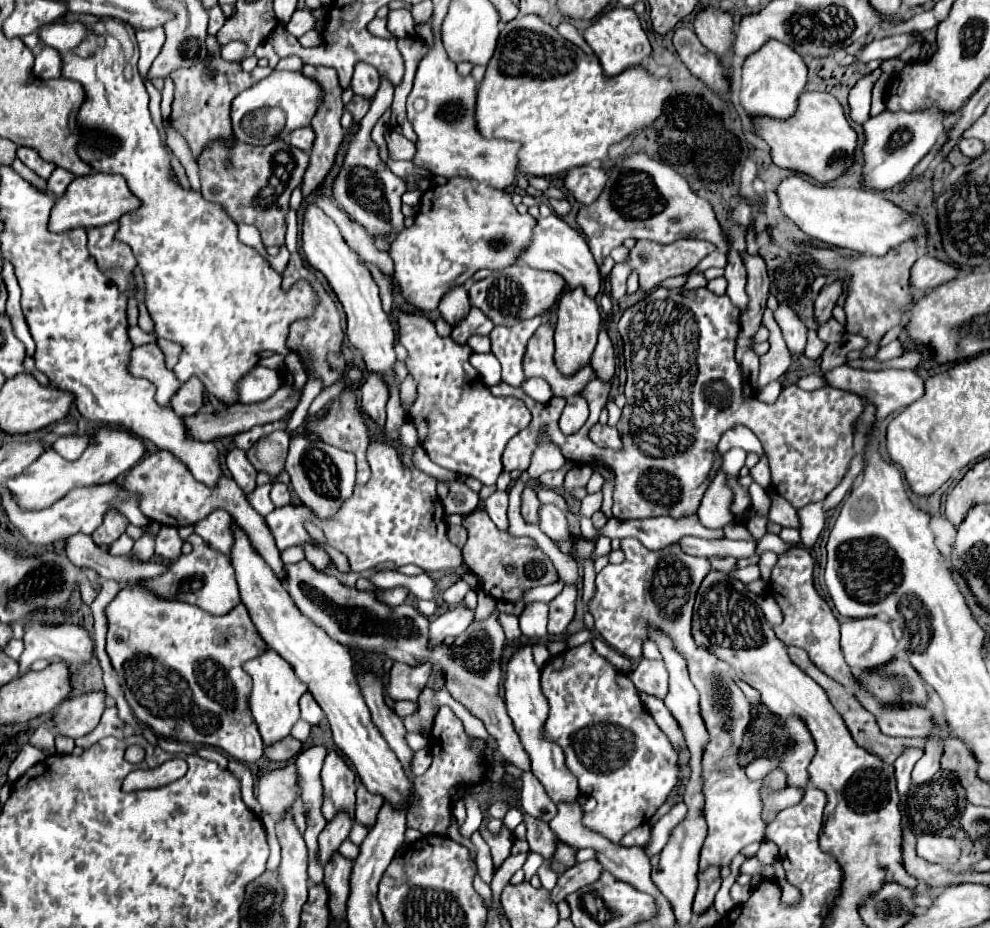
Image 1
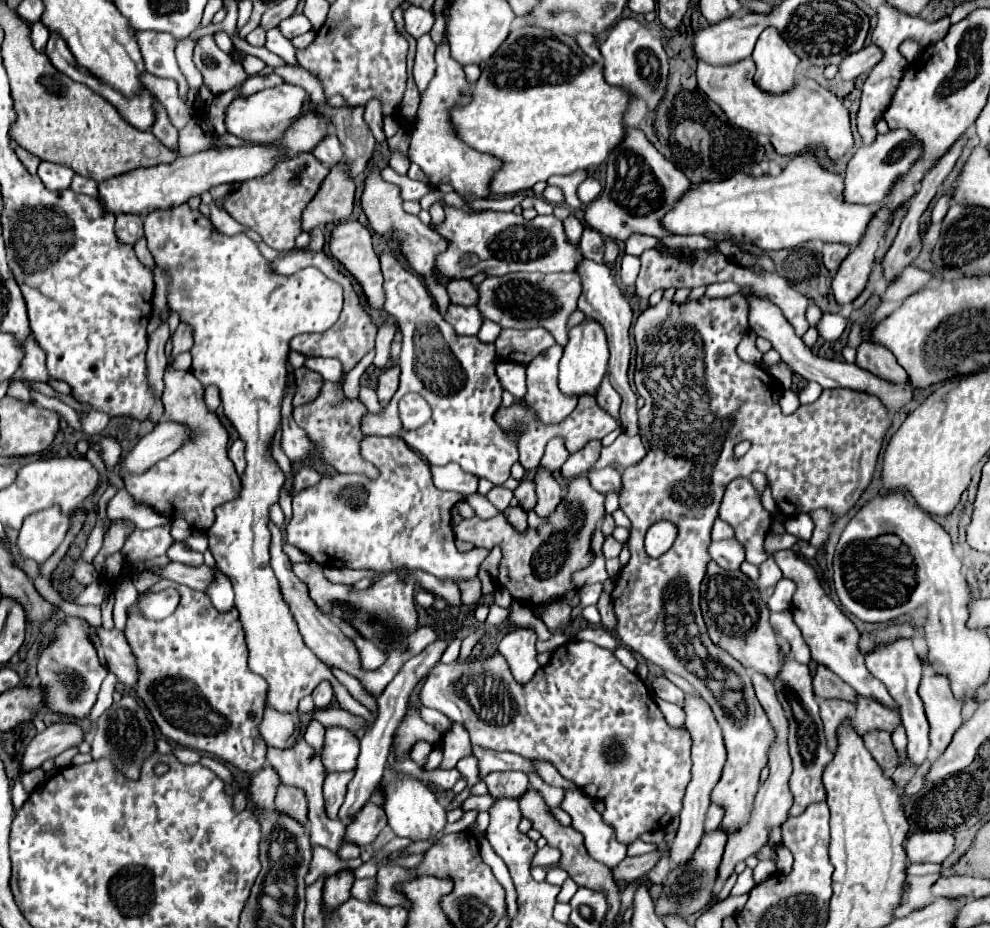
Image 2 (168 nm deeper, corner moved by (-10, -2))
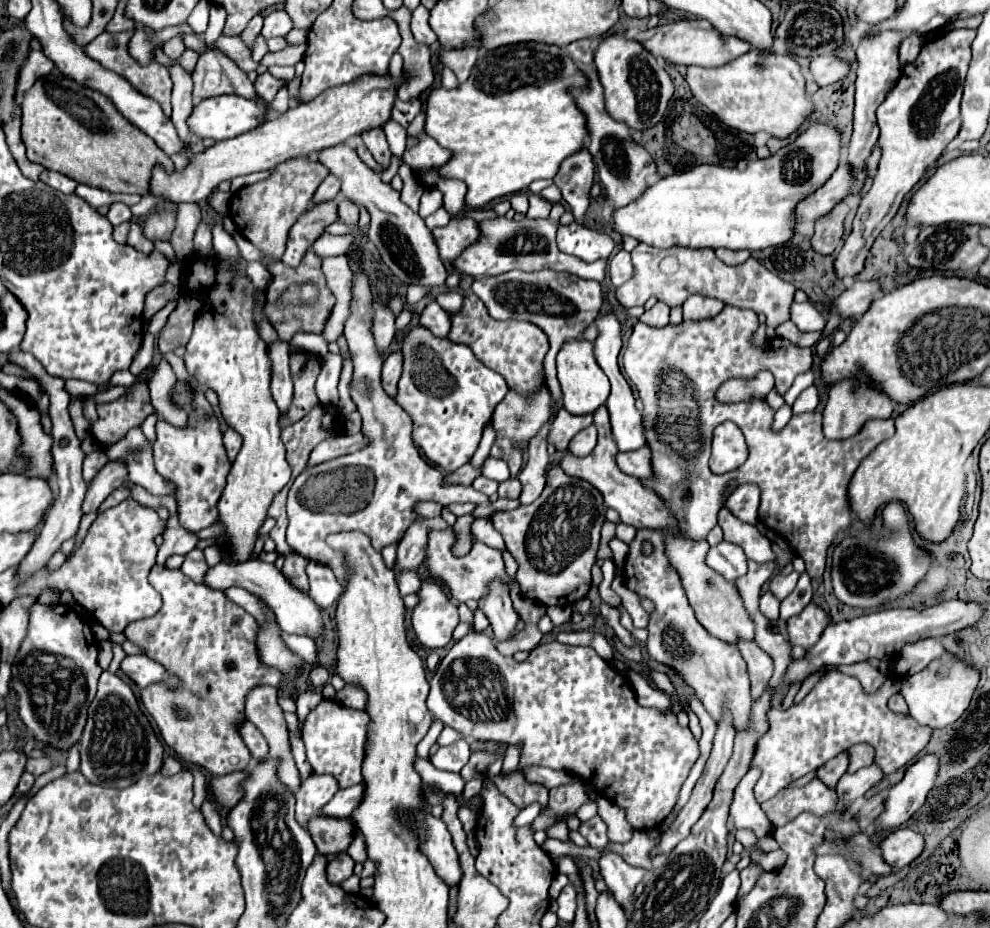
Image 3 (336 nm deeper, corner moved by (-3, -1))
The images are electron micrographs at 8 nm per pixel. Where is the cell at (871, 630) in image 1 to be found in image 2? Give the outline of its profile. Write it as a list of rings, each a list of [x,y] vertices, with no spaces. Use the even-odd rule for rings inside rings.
[[[912,641],[894,643],[892,647],[884,647],[884,651],[872,651],[872,655],[866,655],[866,667],[868,671],[872,671],[874,677],[878,677],[888,687],[888,693],[892,695],[900,711],[900,719],[908,735],[908,759],[914,761],[916,765],[924,763],[930,749],[930,739],[928,739],[928,719],[924,715],[924,705],[916,695],[916,687],[920,685],[922,677],[922,663],[912,647]]]

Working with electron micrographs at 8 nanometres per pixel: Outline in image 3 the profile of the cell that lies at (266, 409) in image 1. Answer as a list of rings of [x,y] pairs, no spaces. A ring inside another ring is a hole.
[[[113,460],[113,462],[107,462],[99,474],[93,478],[89,490],[87,490],[87,496],[85,496],[85,502],[83,502],[83,512],[89,514],[89,512],[95,512],[99,508],[99,504],[115,490],[119,488],[123,482],[127,480],[127,464],[123,460]]]

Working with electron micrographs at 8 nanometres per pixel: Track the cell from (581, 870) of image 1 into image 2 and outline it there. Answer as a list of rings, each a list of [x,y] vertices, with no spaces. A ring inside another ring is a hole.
[[[664,849],[664,851],[652,851],[652,853],[646,853],[646,855],[638,855],[638,857],[626,857],[620,867],[616,867],[616,871],[612,871],[614,879],[618,883],[628,883],[632,879],[638,879],[642,875],[646,875],[662,857],[668,857],[670,855],[670,849]]]

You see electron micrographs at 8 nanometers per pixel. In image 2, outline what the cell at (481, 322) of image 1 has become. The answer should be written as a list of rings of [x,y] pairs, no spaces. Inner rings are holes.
[[[450,303],[448,311],[444,313],[444,321],[454,327],[456,335],[476,335],[482,325],[482,317],[476,307],[464,307],[454,303]]]

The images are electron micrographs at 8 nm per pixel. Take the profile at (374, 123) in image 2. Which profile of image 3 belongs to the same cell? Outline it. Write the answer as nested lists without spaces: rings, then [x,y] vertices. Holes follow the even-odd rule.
[[[381,128],[367,130],[365,134],[361,134],[361,138],[363,138],[367,150],[373,154],[373,158],[387,168],[389,166],[389,158],[391,158],[391,152],[389,152],[389,144],[387,144],[385,132]]]

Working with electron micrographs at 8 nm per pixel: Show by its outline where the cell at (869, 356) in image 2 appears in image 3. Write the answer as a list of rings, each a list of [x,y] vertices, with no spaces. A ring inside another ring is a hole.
[[[855,376],[843,378],[829,392],[829,400],[827,400],[825,414],[823,414],[823,432],[827,438],[835,438],[835,440],[837,438],[849,438],[853,434],[857,434],[859,428],[869,418],[889,418],[893,408],[895,408],[895,402],[885,392],[869,386],[867,382],[863,382]]]

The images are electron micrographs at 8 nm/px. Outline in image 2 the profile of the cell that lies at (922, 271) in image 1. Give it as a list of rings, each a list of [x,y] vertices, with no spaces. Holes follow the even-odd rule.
[[[906,267],[900,275],[896,275],[896,279],[892,279],[892,283],[888,283],[886,291],[880,295],[880,303],[875,312],[876,318],[879,320],[886,318],[887,314],[892,313],[894,309],[904,303],[908,295],[912,295],[916,289],[924,287],[930,279],[932,279],[932,275],[928,271],[922,271],[916,267]]]

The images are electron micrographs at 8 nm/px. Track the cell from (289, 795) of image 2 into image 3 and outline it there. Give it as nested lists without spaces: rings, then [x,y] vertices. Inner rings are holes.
[[[259,686],[259,688],[253,688],[247,696],[247,706],[245,706],[245,716],[249,722],[253,722],[257,726],[257,730],[265,736],[267,744],[269,744],[269,756],[271,758],[277,758],[279,760],[279,766],[277,766],[277,778],[289,786],[289,790],[293,790],[293,794],[299,790],[301,786],[301,776],[299,776],[299,770],[295,766],[295,760],[293,760],[293,754],[291,754],[291,742],[289,732],[287,732],[287,722],[285,722],[285,716],[283,716],[283,710],[277,702],[277,688],[273,686]]]

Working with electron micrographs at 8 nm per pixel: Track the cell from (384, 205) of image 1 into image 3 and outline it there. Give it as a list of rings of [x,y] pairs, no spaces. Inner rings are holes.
[[[451,220],[447,226],[435,228],[431,234],[435,238],[439,256],[443,260],[453,260],[477,240],[479,228],[475,220]]]

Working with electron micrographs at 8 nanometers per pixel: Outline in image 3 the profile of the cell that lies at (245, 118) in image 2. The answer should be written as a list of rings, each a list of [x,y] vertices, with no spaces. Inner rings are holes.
[[[215,96],[215,98],[207,98],[205,102],[201,102],[199,106],[193,108],[193,114],[189,118],[189,128],[201,136],[201,138],[213,138],[213,140],[229,140],[233,136],[245,134],[249,130],[253,130],[255,126],[263,124],[263,116],[267,112],[269,104],[261,106],[259,100],[249,100],[249,98],[241,98],[241,96]]]

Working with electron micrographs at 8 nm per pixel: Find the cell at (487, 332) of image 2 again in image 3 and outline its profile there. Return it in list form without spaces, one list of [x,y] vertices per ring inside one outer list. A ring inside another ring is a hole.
[[[443,292],[443,294],[439,294],[435,300],[441,302],[441,306],[443,306],[451,316],[459,314],[461,308],[463,308],[463,296],[461,296],[459,292]]]

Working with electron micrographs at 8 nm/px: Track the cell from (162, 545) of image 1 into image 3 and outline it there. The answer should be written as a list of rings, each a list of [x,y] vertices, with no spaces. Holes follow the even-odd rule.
[[[193,548],[193,550],[185,556],[185,560],[183,560],[183,564],[181,564],[181,572],[187,574],[193,582],[201,582],[205,570],[207,570],[207,564],[205,564],[203,552],[197,550],[197,548]]]

